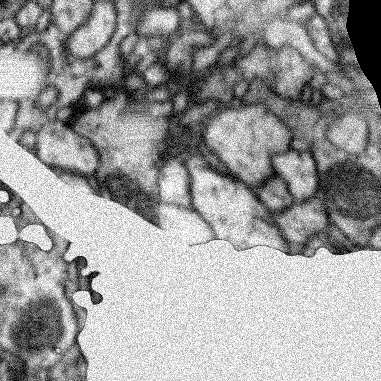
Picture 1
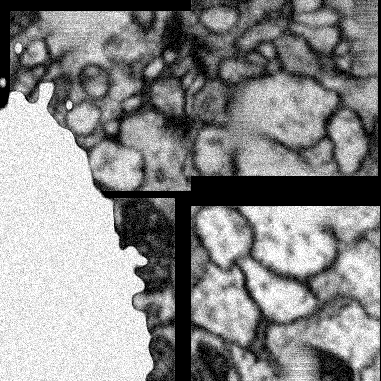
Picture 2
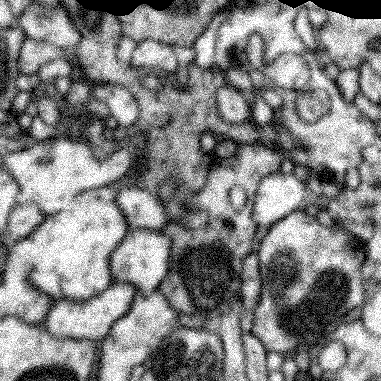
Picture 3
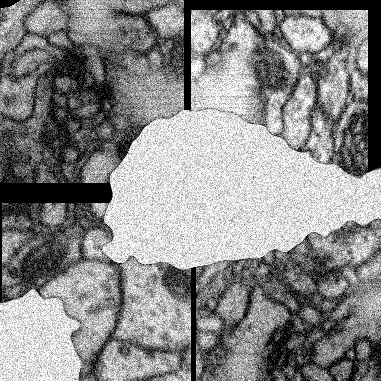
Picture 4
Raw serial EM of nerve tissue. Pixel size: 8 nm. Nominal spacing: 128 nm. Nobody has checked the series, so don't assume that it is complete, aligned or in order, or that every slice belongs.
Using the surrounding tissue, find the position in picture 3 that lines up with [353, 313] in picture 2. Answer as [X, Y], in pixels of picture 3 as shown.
[22, 321]

